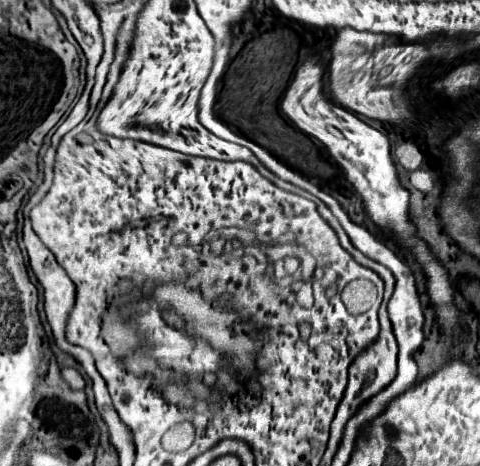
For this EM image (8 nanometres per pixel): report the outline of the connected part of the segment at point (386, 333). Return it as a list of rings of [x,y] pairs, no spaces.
[[[355,256],[355,260],[357,260],[359,264],[371,268],[371,270],[375,270],[375,272],[383,278],[383,282],[385,282],[385,298],[383,298],[383,304],[381,304],[381,308],[379,308],[381,332],[379,332],[377,340],[371,342],[365,350],[361,350],[361,352],[357,354],[357,358],[351,362],[351,366],[349,366],[349,384],[347,384],[347,388],[345,388],[345,394],[343,394],[343,400],[341,400],[341,404],[339,404],[339,408],[337,408],[337,414],[335,414],[333,422],[331,422],[331,438],[329,438],[329,442],[339,442],[339,440],[341,440],[343,426],[345,426],[345,422],[349,420],[349,416],[353,416],[353,412],[355,412],[369,396],[373,396],[373,394],[377,394],[381,388],[385,388],[385,384],[389,384],[389,382],[393,380],[395,372],[397,372],[397,340],[395,340],[395,334],[393,334],[393,328],[391,328],[391,320],[389,320],[389,314],[387,314],[387,302],[389,302],[389,298],[391,298],[391,294],[393,294],[395,278],[393,278],[393,274],[391,274],[385,266],[381,266],[381,264],[375,262],[375,260],[369,260],[367,256],[359,256],[359,258]]]

